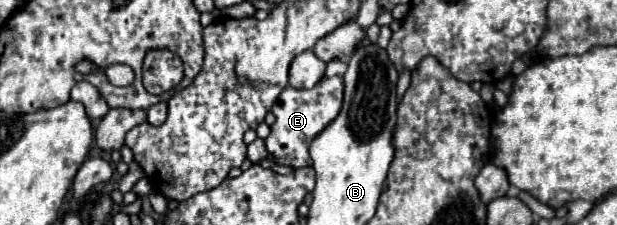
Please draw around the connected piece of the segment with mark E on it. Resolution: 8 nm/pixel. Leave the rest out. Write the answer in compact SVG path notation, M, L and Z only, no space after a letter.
M334 59L328 63L326 73L322 77L322 81L318 85L314 85L314 89L294 89L294 87L286 87L280 97L276 99L272 113L276 115L276 123L272 125L272 133L264 139L266 141L266 149L270 155L276 157L278 163L282 165L290 165L294 169L298 167L310 167L312 159L308 155L310 143L314 141L314 137L318 137L340 113L342 107L342 93L344 93L344 73L346 73L346 61Z

